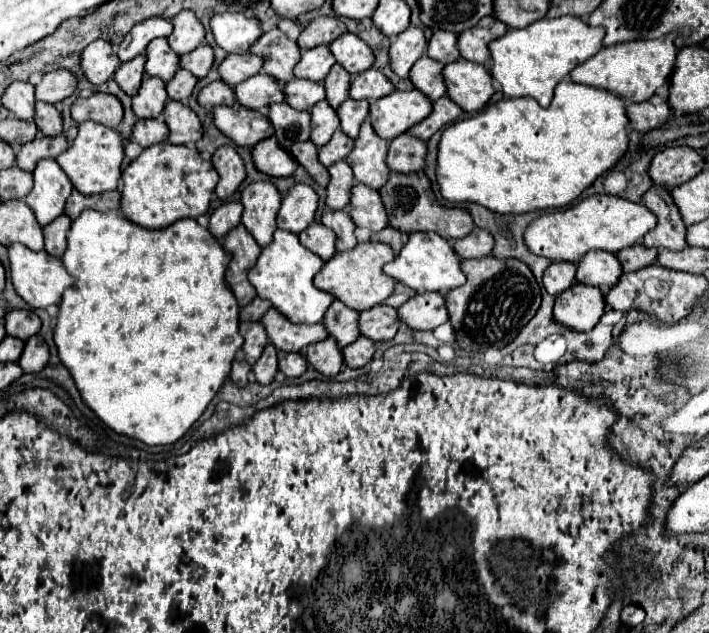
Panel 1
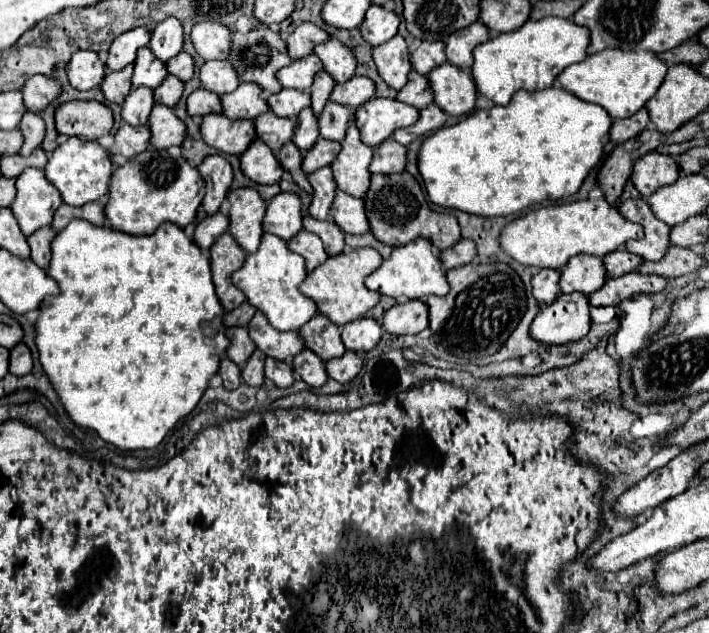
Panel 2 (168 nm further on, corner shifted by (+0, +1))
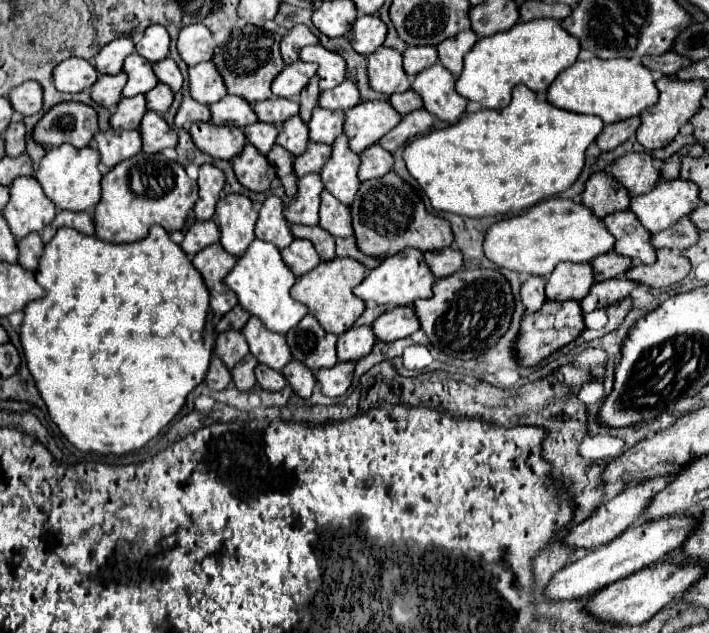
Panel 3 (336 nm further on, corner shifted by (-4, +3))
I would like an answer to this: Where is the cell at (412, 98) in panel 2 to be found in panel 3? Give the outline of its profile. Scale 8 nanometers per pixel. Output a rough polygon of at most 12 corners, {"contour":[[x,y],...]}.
{"contour":[[413,90],[393,94],[393,108],[403,116],[423,108],[421,98]]}

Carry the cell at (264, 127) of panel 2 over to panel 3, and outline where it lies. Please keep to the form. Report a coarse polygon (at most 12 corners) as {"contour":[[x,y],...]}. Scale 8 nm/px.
{"contour":[[255,122],[243,128],[247,142],[267,154],[279,128]]}

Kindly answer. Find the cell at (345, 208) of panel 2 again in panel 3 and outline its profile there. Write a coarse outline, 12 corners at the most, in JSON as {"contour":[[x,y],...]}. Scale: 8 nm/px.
{"contour":[[329,192],[321,194],[319,226],[353,236],[353,216]]}

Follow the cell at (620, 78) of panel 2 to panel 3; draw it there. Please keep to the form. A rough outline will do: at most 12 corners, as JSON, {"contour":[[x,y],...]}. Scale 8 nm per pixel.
{"contour":[[577,60],[547,90],[559,108],[605,124],[657,102],[649,68]]}

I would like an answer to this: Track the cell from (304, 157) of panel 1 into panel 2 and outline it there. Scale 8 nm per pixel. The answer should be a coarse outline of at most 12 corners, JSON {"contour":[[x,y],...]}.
{"contour":[[287,142],[277,162],[295,184],[311,194],[307,174],[301,170],[301,150]]}

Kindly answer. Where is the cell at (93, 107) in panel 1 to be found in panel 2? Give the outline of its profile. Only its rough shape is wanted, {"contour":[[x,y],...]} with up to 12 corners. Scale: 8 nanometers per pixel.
{"contour":[[73,100],[55,110],[63,136],[97,140],[113,126],[99,102]]}

